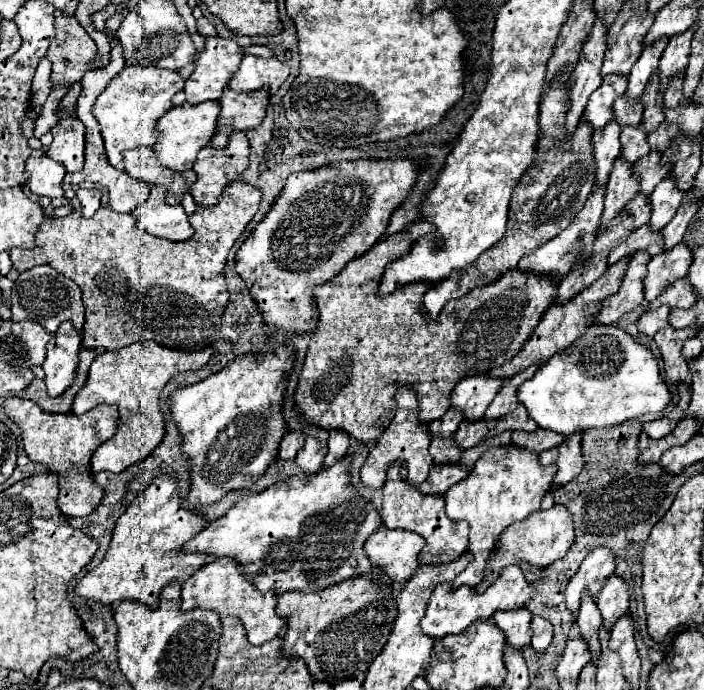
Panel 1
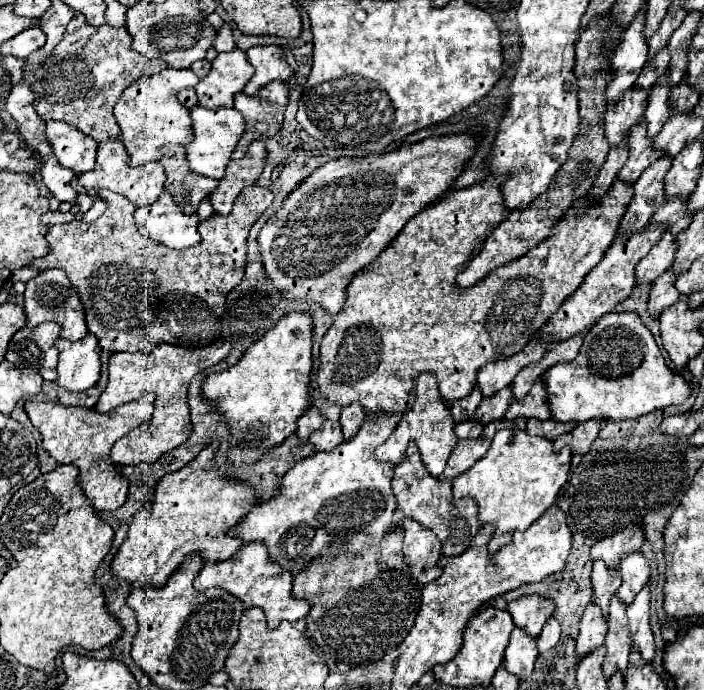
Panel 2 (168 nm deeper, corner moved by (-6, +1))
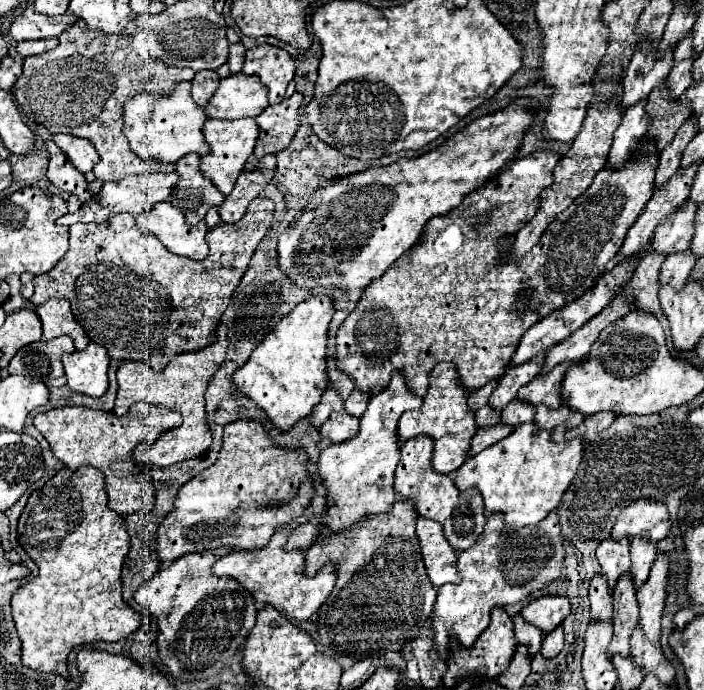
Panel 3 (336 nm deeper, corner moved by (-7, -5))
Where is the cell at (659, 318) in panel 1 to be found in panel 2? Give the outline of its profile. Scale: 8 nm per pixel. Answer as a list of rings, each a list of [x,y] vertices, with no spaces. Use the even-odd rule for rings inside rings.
[[[670,266],[668,272],[664,272],[660,280],[656,280],[656,284],[652,284],[648,310],[654,318],[658,318],[666,306],[676,304],[676,300],[680,298],[680,292],[674,288],[674,282],[676,282],[676,276],[672,276],[672,266]]]

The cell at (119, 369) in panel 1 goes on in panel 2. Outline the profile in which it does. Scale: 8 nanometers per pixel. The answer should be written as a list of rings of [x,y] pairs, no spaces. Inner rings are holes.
[[[220,338],[214,344],[206,348],[182,348],[182,346],[172,346],[172,344],[160,344],[156,350],[146,356],[146,354],[130,354],[130,352],[116,352],[110,356],[110,380],[100,396],[98,404],[94,406],[98,412],[110,412],[112,408],[138,400],[140,396],[154,392],[156,394],[156,414],[150,422],[138,426],[132,430],[128,436],[118,440],[112,448],[112,462],[116,466],[126,466],[126,464],[154,464],[162,454],[174,450],[176,446],[184,444],[192,432],[192,422],[190,422],[190,408],[188,408],[188,384],[196,376],[196,372],[202,372],[220,360],[224,360],[230,352],[230,342]]]

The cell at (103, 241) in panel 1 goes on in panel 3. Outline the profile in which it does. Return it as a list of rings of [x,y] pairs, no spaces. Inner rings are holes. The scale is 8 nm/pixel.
[[[259,196],[249,202],[245,216],[235,224],[217,224],[207,232],[209,256],[205,260],[191,260],[175,256],[157,238],[147,238],[137,230],[137,222],[131,214],[121,212],[111,216],[103,224],[73,224],[69,228],[69,250],[47,274],[35,276],[35,294],[31,302],[37,306],[53,296],[53,292],[71,290],[69,302],[77,322],[85,328],[91,342],[101,344],[111,358],[119,360],[143,360],[155,372],[163,370],[173,354],[201,350],[215,340],[219,320],[229,306],[237,284],[241,282],[251,256],[265,236],[273,218],[273,200]]]

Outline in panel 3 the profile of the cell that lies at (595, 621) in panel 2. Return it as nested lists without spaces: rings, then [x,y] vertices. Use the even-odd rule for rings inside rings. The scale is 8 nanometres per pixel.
[[[601,572],[595,574],[589,586],[589,600],[591,600],[591,622],[613,622],[613,596],[611,590],[605,588],[605,578]]]

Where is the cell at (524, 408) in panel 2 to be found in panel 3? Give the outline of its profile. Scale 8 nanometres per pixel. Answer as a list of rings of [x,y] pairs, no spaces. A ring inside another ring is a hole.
[[[565,362],[565,364],[559,364],[555,366],[551,372],[547,374],[539,374],[535,376],[529,384],[525,384],[521,388],[521,392],[517,394],[517,400],[525,402],[525,404],[531,404],[531,406],[539,406],[539,404],[545,404],[547,408],[555,410],[561,406],[561,396],[559,396],[559,390],[561,390],[561,378],[565,374],[565,370],[569,368],[571,364]]]

